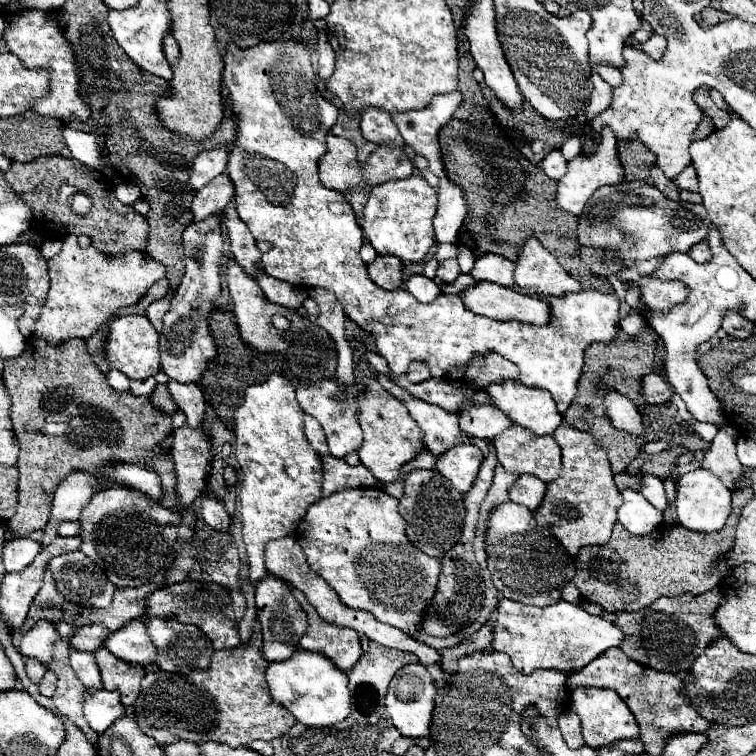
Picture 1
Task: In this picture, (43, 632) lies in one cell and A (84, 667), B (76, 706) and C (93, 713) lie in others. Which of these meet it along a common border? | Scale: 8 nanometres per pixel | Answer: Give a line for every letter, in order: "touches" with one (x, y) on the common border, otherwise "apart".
A: apart
B: touches (53, 651)
C: apart

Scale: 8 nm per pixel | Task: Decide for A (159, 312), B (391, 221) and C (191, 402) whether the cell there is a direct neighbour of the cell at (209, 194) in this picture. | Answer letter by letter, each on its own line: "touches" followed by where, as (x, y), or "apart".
A: apart
B: apart
C: apart

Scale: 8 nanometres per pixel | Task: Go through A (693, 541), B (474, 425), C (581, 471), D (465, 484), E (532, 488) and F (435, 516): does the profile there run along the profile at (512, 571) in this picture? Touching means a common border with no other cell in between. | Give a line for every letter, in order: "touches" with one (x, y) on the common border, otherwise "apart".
A: touches (574, 570)
B: apart
C: touches (553, 535)
D: apart
E: touches (521, 505)
F: apart

